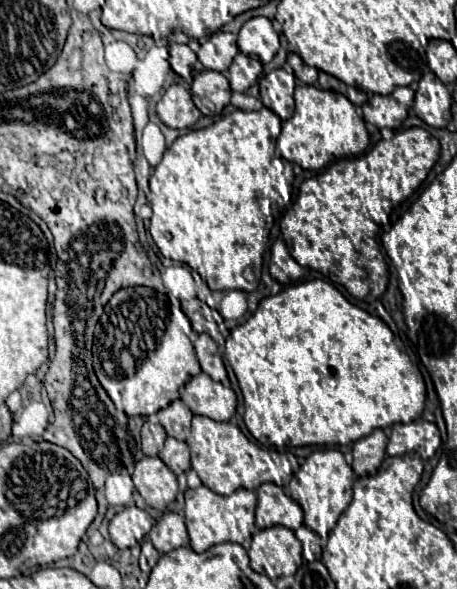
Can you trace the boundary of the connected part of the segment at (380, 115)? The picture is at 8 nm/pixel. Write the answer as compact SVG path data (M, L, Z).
M397 88L387 96L371 94L369 100L361 106L365 122L377 128L399 128L401 122L407 118L407 112L413 104L415 92L411 88Z

